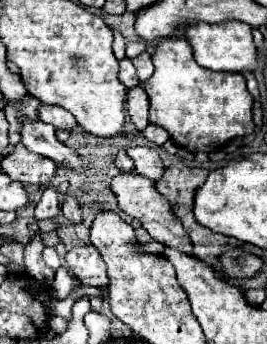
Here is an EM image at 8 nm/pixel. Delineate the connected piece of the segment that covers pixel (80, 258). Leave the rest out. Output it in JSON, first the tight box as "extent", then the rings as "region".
{"extent":[66,244,108,286],"region":[[[90,244],[90,246],[78,246],[72,248],[66,254],[66,266],[70,274],[84,286],[108,286],[108,276],[106,276],[106,264],[100,256],[100,252]]]}

